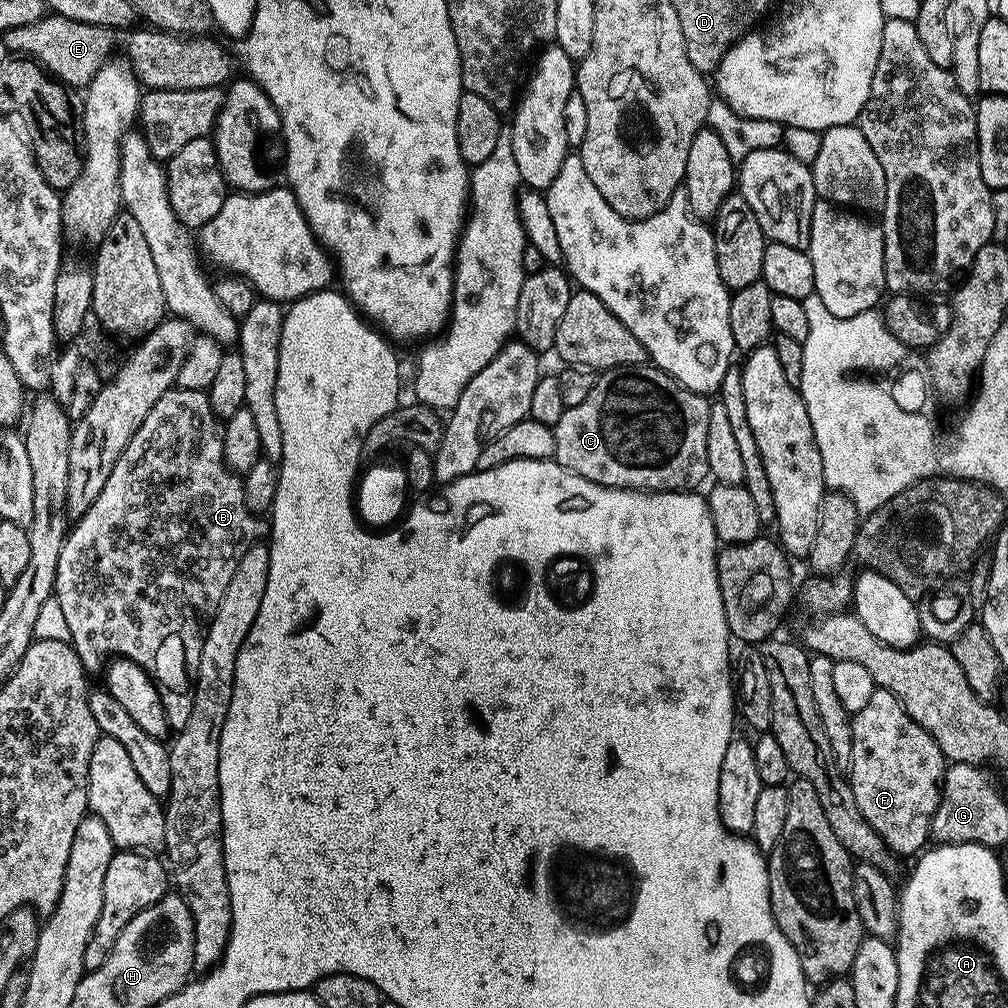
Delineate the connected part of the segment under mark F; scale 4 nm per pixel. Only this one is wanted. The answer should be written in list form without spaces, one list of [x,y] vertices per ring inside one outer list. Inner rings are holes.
[[[876,687],[870,702],[852,716],[852,737],[854,754],[846,776],[862,818],[874,826],[897,857],[915,857],[929,843],[932,819],[938,810],[946,767],[942,750],[929,732],[906,714],[900,699],[885,688]]]

